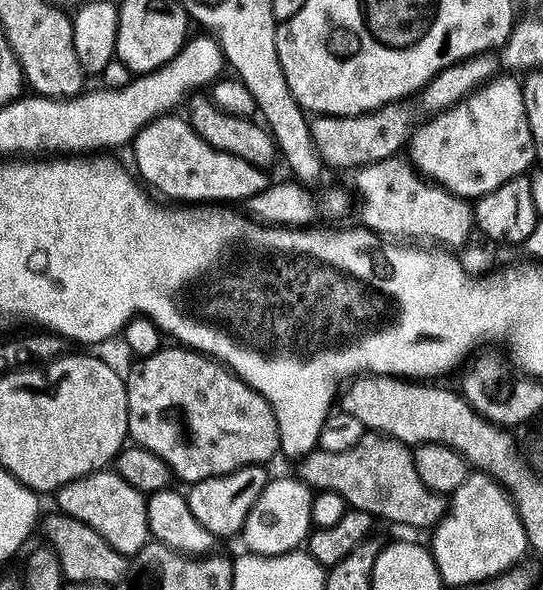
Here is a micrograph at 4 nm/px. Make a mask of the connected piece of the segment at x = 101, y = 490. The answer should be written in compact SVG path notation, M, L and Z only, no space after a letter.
M102 472L100 474L90 474L88 478L80 478L77 482L67 484L62 490L56 491L55 499L59 505L60 513L69 518L79 520L87 524L87 528L95 528L111 548L115 548L121 554L132 556L148 546L151 541L151 531L149 528L149 504L146 495L140 494L127 480L123 480L116 472Z

